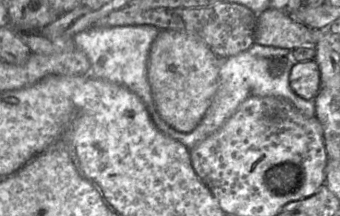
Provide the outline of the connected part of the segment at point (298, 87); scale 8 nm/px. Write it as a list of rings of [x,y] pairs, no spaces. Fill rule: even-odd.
[[[316,61],[296,63],[289,74],[289,84],[292,91],[305,100],[315,98],[321,89],[320,71]]]

